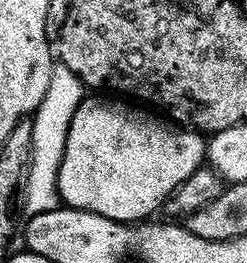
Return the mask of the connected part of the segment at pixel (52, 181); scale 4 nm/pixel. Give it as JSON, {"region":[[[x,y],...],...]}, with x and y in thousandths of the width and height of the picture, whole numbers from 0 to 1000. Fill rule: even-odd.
{"region":[[[219,240],[206,266],[206,312],[190,323],[190,357],[174,357],[174,388],[158,388],[134,460],[134,582],[126,586],[126,662],[109,677],[109,707],[93,734],[93,806],[105,825],[174,814],[190,798],[235,787],[231,665],[255,601],[255,570],[271,555],[271,494],[287,479],[287,449],[304,418],[352,361],[352,338],[328,300],[271,251]]]}

